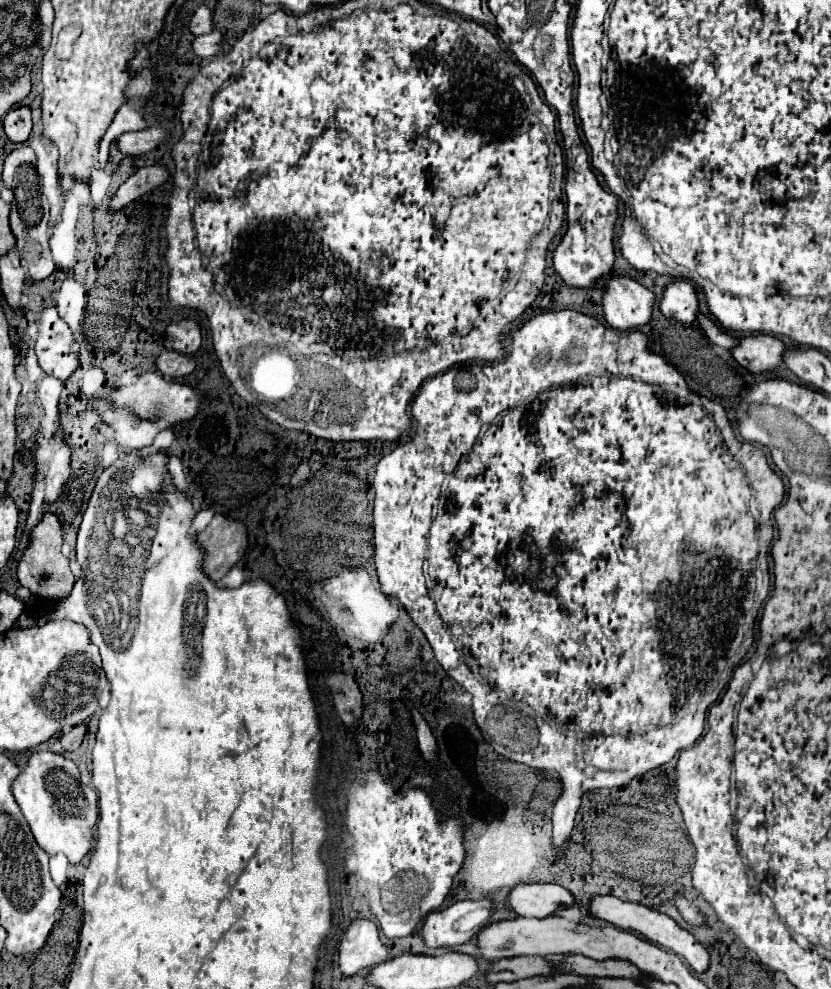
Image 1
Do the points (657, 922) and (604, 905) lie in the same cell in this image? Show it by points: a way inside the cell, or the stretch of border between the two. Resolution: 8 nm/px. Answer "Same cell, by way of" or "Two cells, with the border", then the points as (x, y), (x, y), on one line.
Same cell, by way of (631, 916)

